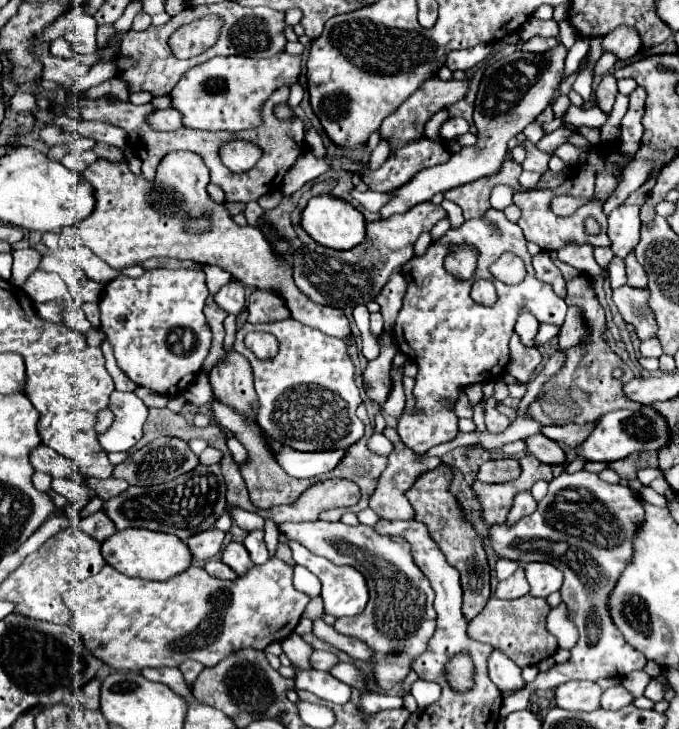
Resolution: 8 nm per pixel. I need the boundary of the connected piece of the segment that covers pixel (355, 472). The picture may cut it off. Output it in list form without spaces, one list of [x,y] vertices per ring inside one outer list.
[[[363,404],[357,408],[358,417],[363,421],[365,426],[365,435],[347,449],[347,457],[343,457],[343,461],[333,469],[333,473],[329,473],[329,477],[345,477],[345,479],[355,479],[355,483],[361,487],[361,499],[355,507],[349,507],[349,509],[333,509],[333,511],[327,511],[323,517],[325,521],[339,521],[343,513],[347,511],[353,511],[353,513],[359,513],[361,509],[367,507],[367,501],[369,497],[373,495],[375,487],[377,487],[377,479],[379,475],[383,473],[385,465],[387,465],[387,459],[369,451],[367,449],[367,439],[373,435],[373,428],[370,425],[370,419],[368,417],[366,408]]]

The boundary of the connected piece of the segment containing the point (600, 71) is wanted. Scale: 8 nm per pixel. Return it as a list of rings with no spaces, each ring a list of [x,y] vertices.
[[[606,53],[601,56],[601,58],[595,64],[593,69],[593,77],[603,76],[607,73],[613,74],[619,66],[617,66],[617,58],[613,53]]]

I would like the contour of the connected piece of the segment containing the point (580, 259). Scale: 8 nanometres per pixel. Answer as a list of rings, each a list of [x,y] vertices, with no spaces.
[[[569,243],[563,249],[559,249],[557,255],[559,255],[561,261],[565,261],[567,265],[579,269],[581,273],[585,273],[589,277],[595,277],[595,275],[601,275],[603,279],[609,277],[607,269],[599,267],[597,261],[593,259],[593,245],[575,245],[575,243]]]

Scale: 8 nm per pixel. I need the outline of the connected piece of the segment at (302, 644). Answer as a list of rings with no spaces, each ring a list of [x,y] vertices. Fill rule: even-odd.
[[[291,633],[289,639],[283,639],[281,647],[283,647],[283,653],[291,659],[293,665],[297,665],[299,669],[311,669],[309,655],[311,655],[313,647],[307,641],[303,641],[297,633]]]

